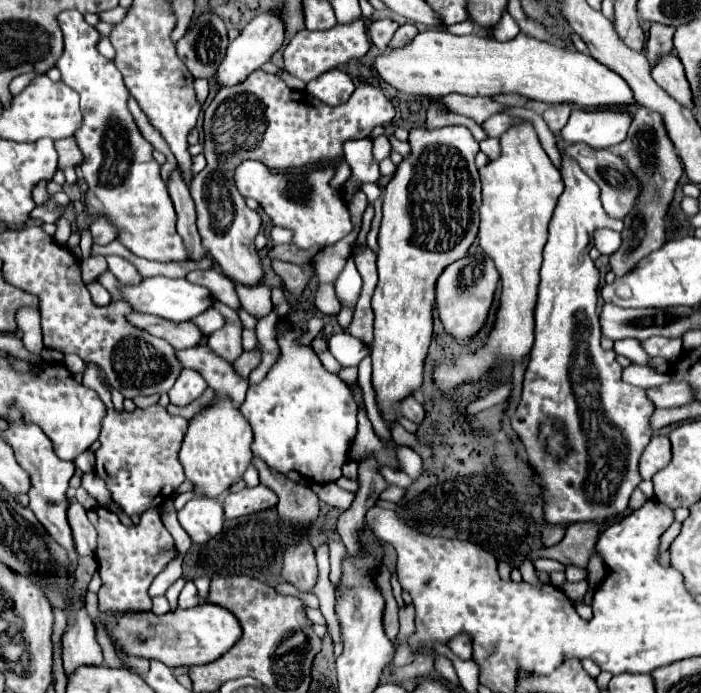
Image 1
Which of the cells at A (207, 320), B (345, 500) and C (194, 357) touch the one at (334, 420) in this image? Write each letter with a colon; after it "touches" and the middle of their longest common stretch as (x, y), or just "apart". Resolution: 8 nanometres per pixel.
A: apart
B: touches (321, 483)
C: touches (245, 396)

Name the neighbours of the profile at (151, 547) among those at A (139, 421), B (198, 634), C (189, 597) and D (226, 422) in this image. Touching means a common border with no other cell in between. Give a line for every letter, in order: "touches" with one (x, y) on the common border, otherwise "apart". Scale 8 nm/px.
A: touches (151, 507)
B: touches (124, 613)
C: apart
D: apart

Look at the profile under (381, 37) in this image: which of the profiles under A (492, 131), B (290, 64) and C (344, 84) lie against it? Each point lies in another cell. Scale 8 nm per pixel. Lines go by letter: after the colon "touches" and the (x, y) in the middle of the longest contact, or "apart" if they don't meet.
A: apart
B: touches (367, 33)
C: apart

